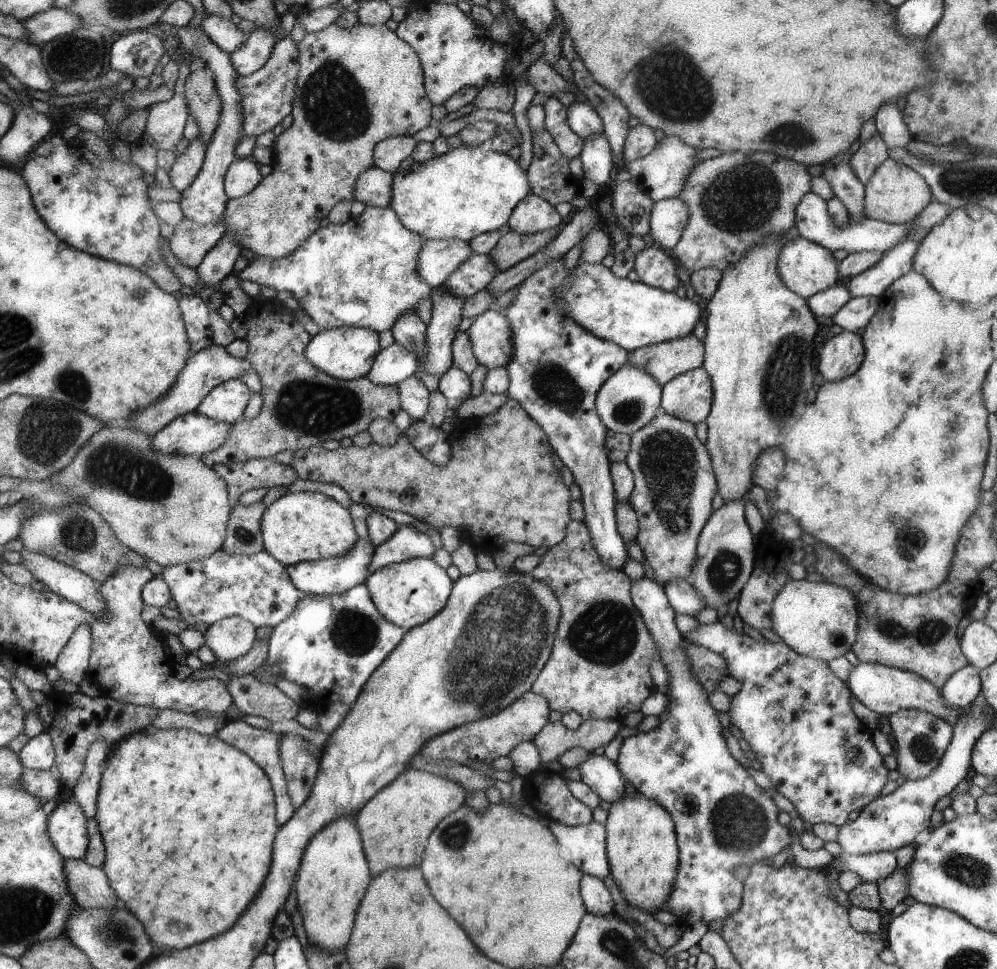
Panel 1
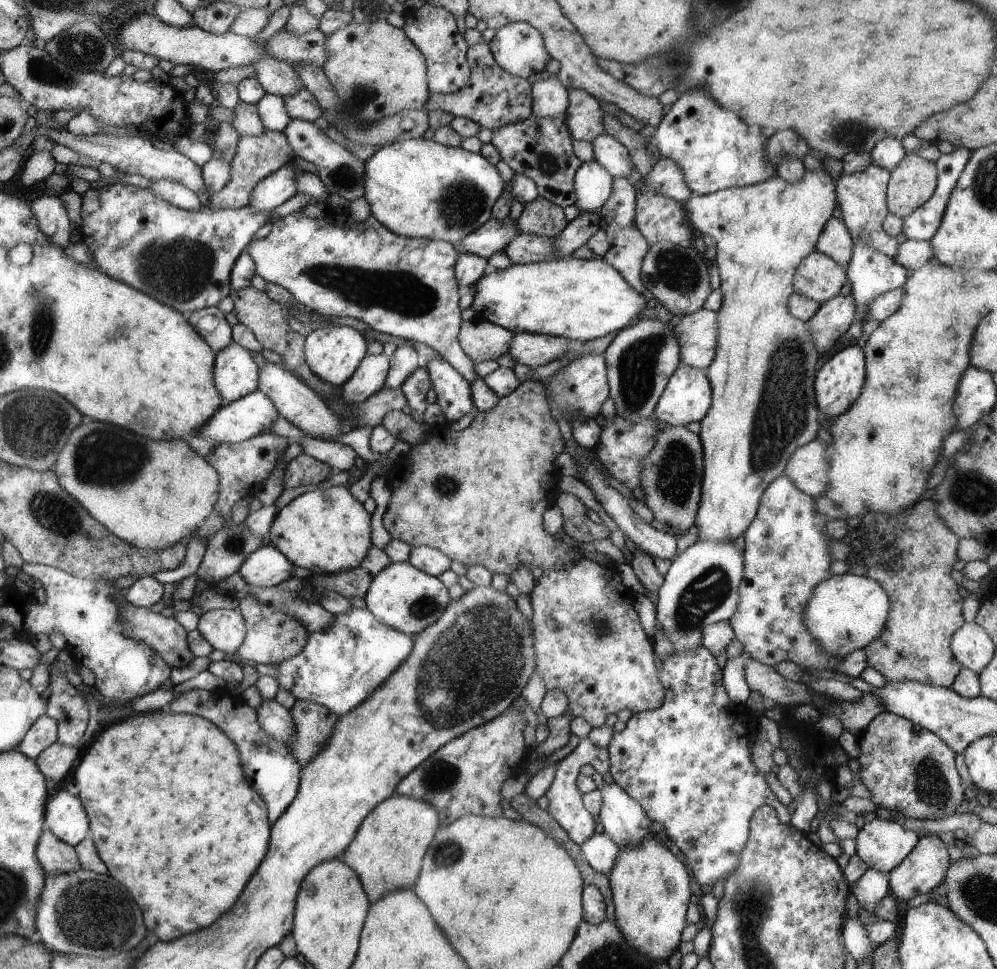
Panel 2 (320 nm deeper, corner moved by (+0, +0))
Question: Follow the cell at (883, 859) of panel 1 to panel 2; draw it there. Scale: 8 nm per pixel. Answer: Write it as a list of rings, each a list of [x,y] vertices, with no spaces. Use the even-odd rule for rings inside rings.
[[[867,869],[855,882],[855,888],[851,888],[858,906],[874,914],[877,903],[888,893],[887,874],[873,869]]]

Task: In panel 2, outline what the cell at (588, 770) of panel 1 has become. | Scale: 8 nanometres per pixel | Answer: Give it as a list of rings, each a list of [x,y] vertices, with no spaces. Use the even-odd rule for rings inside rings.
[[[603,782],[602,803],[598,817],[603,834],[610,837],[619,849],[635,847],[649,834],[649,818],[638,801],[633,800],[618,784]]]

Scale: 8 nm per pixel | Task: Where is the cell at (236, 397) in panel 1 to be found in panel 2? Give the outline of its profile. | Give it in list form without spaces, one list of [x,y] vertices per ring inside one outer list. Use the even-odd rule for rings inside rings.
[[[233,340],[217,354],[214,377],[218,391],[230,403],[256,391],[260,386],[260,370],[253,351]]]

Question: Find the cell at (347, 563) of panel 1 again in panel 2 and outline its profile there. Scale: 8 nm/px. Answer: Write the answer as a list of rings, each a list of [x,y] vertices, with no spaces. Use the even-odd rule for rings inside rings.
[[[262,544],[241,565],[239,575],[248,585],[274,587],[290,578],[291,561],[273,544]]]

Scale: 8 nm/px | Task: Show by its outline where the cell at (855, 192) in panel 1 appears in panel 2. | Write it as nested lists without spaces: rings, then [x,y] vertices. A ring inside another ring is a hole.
[[[853,244],[852,257],[849,264],[845,268],[846,280],[850,284],[850,294],[853,297],[854,319],[860,320],[863,324],[863,318],[868,312],[868,305],[875,300],[876,297],[884,292],[897,287],[901,287],[906,279],[909,278],[909,272],[902,265],[898,265],[892,258],[885,256],[883,253],[878,253],[867,245]]]

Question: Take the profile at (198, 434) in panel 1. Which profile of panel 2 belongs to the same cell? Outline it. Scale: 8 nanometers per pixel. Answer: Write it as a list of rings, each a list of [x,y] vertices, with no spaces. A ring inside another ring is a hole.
[[[258,388],[247,396],[225,404],[217,411],[214,418],[200,431],[210,437],[215,443],[242,443],[257,435],[270,432],[275,421],[281,416],[279,409],[265,391]]]

